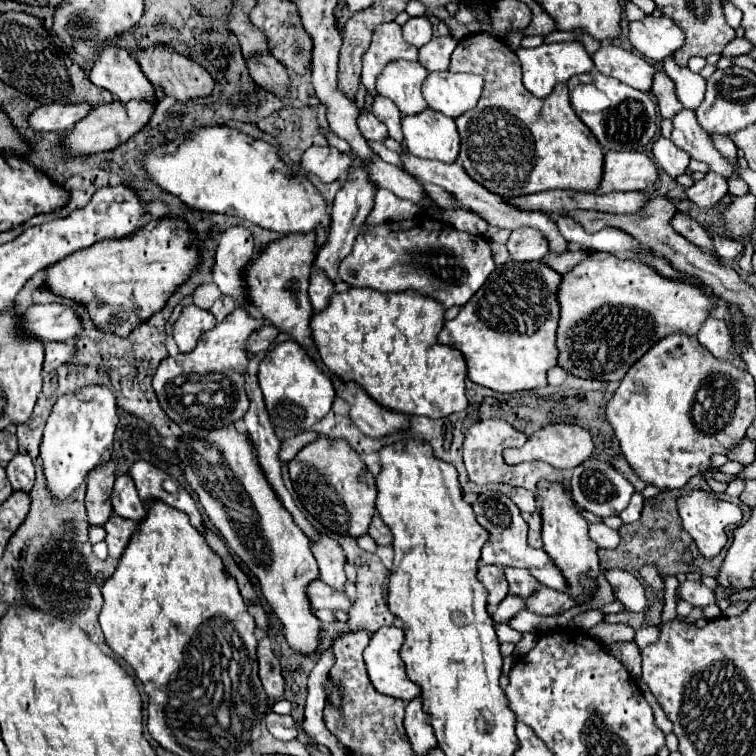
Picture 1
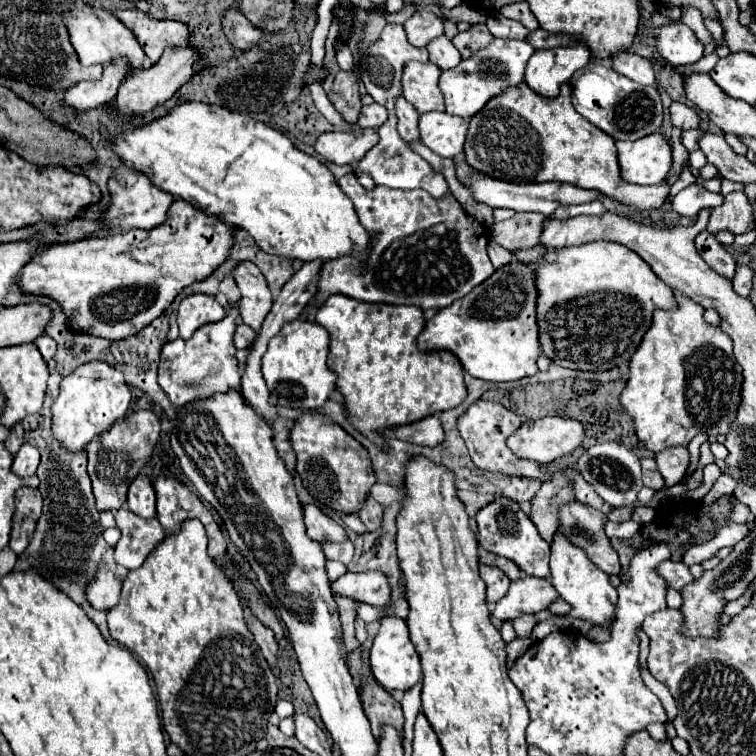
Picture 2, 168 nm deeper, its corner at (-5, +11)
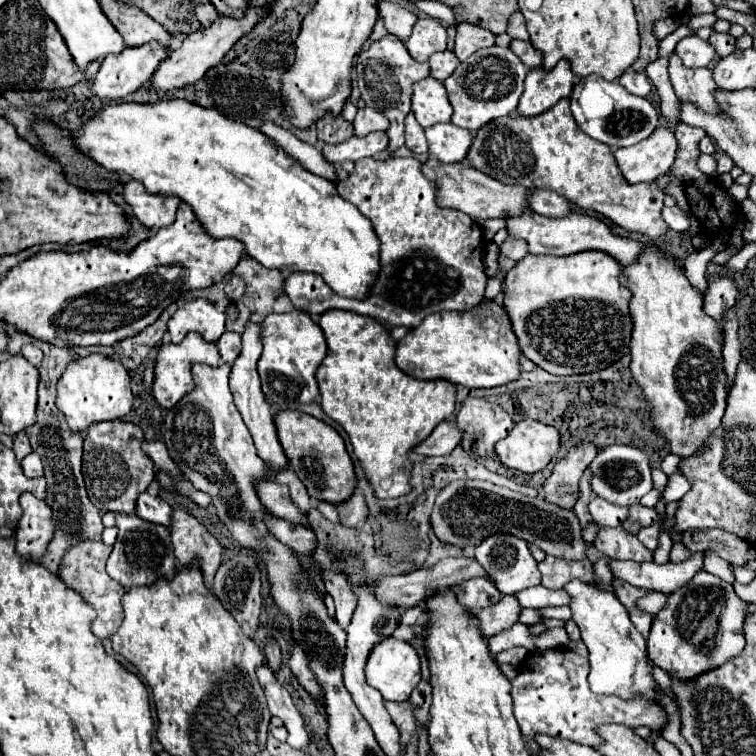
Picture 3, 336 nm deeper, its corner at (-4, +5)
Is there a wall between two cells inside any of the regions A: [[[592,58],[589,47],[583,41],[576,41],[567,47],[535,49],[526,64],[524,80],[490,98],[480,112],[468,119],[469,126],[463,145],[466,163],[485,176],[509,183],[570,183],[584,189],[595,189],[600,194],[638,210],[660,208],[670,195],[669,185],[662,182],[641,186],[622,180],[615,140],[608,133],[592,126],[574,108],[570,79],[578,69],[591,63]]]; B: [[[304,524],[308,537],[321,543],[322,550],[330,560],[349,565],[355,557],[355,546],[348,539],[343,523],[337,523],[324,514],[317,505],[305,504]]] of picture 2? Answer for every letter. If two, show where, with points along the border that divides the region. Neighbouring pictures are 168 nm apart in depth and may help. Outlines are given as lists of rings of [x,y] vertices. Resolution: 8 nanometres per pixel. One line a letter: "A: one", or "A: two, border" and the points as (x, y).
A: two, border (523, 81), (535, 92), (547, 97), (556, 96), (558, 89), (566, 81), (568, 82)
B: two, border (348, 540), (334, 542), (320, 542)

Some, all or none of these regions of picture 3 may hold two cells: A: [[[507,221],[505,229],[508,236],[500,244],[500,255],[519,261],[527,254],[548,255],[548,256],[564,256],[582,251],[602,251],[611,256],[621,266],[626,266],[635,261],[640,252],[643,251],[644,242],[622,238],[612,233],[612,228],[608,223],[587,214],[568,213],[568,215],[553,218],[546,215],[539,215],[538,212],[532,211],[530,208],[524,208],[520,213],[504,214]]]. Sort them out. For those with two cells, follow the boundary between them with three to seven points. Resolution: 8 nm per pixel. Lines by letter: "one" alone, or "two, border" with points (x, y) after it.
A: two, border (509, 237), (521, 239), (526, 244), (528, 253)

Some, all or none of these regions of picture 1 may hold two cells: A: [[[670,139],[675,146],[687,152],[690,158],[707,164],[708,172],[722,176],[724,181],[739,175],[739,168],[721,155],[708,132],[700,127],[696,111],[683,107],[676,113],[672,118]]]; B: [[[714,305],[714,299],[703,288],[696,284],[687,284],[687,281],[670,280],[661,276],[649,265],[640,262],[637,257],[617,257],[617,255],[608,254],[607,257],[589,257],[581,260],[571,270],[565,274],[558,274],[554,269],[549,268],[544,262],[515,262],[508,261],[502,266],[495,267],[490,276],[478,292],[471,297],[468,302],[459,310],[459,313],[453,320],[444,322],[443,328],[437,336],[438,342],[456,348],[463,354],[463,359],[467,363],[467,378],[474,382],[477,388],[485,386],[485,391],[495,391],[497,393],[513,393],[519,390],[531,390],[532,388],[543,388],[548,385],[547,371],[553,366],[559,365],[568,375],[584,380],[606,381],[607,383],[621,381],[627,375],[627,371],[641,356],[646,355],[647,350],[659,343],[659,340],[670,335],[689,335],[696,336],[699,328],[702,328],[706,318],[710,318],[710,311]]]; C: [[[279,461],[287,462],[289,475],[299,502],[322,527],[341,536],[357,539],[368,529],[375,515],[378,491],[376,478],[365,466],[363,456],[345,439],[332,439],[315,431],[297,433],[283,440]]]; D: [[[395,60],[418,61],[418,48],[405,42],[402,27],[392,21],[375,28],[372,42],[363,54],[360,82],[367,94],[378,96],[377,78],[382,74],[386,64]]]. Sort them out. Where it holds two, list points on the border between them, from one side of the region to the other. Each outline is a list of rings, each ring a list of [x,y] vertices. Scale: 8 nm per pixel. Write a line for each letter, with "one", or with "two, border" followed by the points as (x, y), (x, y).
A: one
B: two, border (562, 275), (557, 288), (558, 322), (555, 333), (555, 346), (557, 348), (558, 364)
C: two, border (320, 436), (304, 445), (289, 462)
D: one

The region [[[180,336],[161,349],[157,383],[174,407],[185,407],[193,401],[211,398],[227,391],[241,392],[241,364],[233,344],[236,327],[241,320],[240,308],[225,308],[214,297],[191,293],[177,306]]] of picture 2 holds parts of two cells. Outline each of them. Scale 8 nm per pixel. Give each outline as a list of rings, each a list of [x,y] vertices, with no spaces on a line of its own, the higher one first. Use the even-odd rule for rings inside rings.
[[[191,293],[178,303],[176,309],[179,337],[185,340],[206,323],[221,321],[227,313],[227,308],[204,293]]]
[[[238,306],[228,307],[224,319],[206,323],[190,339],[168,341],[161,349],[157,383],[174,407],[185,407],[193,401],[211,398],[227,391],[241,392],[241,364],[236,359],[237,345],[233,344],[236,327],[241,320]]]

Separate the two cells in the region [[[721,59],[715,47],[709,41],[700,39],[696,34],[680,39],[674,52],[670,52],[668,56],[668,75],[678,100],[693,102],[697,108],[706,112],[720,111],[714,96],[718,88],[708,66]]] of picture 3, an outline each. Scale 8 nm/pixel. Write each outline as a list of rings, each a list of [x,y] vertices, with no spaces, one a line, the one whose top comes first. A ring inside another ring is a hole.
[[[696,34],[680,39],[674,53],[688,68],[708,68],[710,63],[719,62],[722,57],[709,41],[700,39]]]
[[[670,52],[668,75],[678,100],[693,102],[706,112],[720,111],[714,96],[718,88],[709,68],[685,67],[677,53]]]

